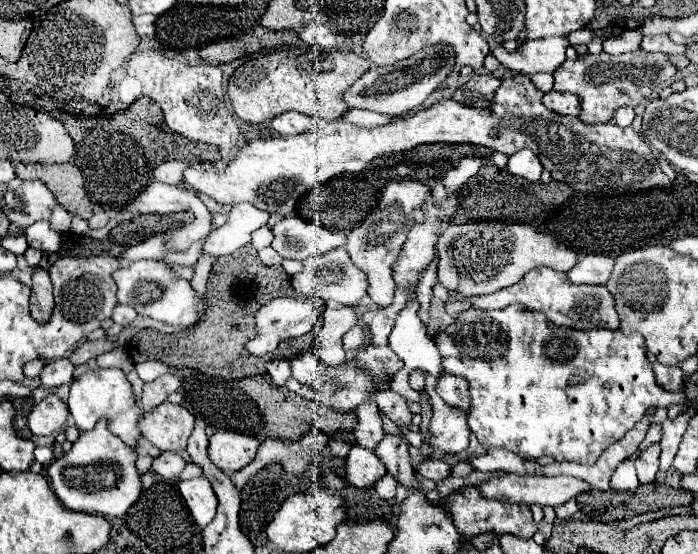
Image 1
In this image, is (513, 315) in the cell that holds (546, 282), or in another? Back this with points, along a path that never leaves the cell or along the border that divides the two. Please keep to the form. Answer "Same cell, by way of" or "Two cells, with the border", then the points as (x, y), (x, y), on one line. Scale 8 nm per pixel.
Two cells, with the border (493, 311), (507, 308), (512, 304), (521, 304), (528, 308), (528, 310), (543, 313), (550, 322), (554, 322), (558, 326), (575, 328), (576, 330)

